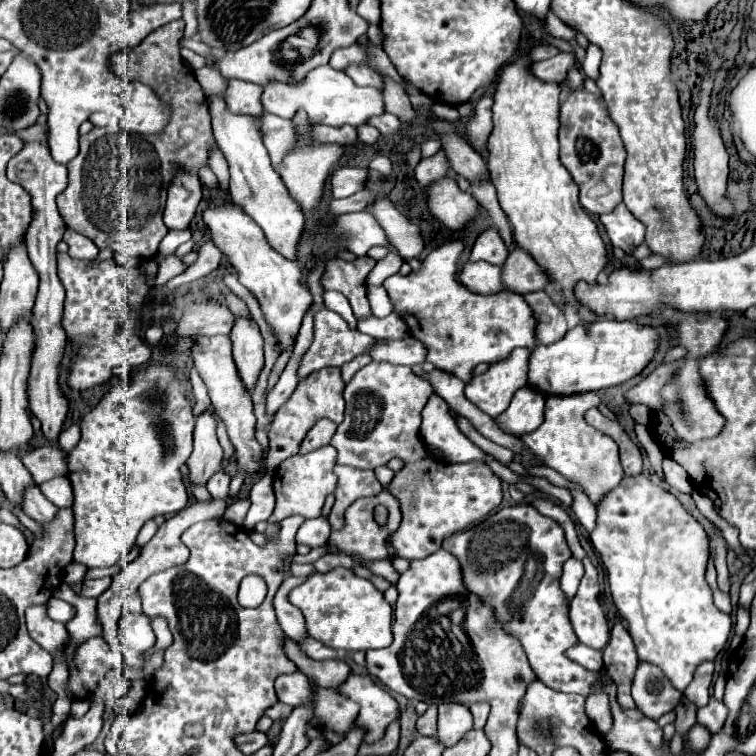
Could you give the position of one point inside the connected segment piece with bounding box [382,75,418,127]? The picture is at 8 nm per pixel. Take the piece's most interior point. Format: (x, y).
(396, 101)

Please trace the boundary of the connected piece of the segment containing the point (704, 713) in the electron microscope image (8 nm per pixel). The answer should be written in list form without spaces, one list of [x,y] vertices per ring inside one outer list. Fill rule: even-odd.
[[[710,697],[710,703],[702,709],[698,709],[698,723],[706,725],[712,733],[718,733],[718,729],[724,725],[726,719],[726,705],[722,701],[716,701],[714,697]]]

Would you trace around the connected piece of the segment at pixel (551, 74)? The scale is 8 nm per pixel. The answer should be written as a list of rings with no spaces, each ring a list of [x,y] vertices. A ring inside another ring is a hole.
[[[558,53],[552,59],[538,61],[530,65],[530,73],[538,77],[540,81],[552,81],[552,83],[562,83],[566,79],[568,69],[574,65],[574,55],[570,53]]]

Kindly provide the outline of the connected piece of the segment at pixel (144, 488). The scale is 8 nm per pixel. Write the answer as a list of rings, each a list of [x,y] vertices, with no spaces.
[[[148,365],[130,385],[114,385],[82,419],[82,437],[76,449],[66,453],[68,479],[74,489],[74,561],[110,567],[134,547],[148,519],[186,507],[188,495],[180,465],[192,453],[194,423],[180,381],[164,365]]]

